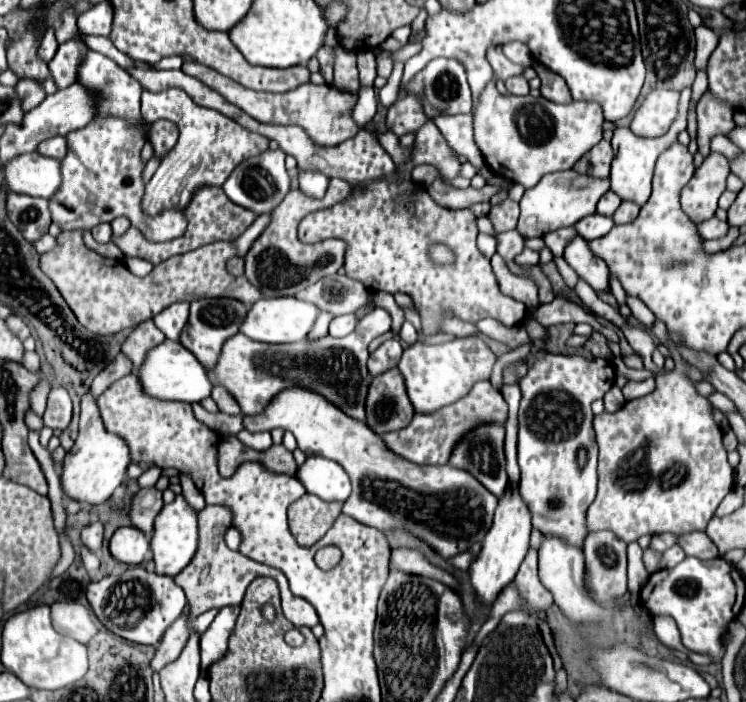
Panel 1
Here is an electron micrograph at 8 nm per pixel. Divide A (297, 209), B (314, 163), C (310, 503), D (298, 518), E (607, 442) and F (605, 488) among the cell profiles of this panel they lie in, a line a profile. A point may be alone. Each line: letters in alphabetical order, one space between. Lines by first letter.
A
B
C D
E F

